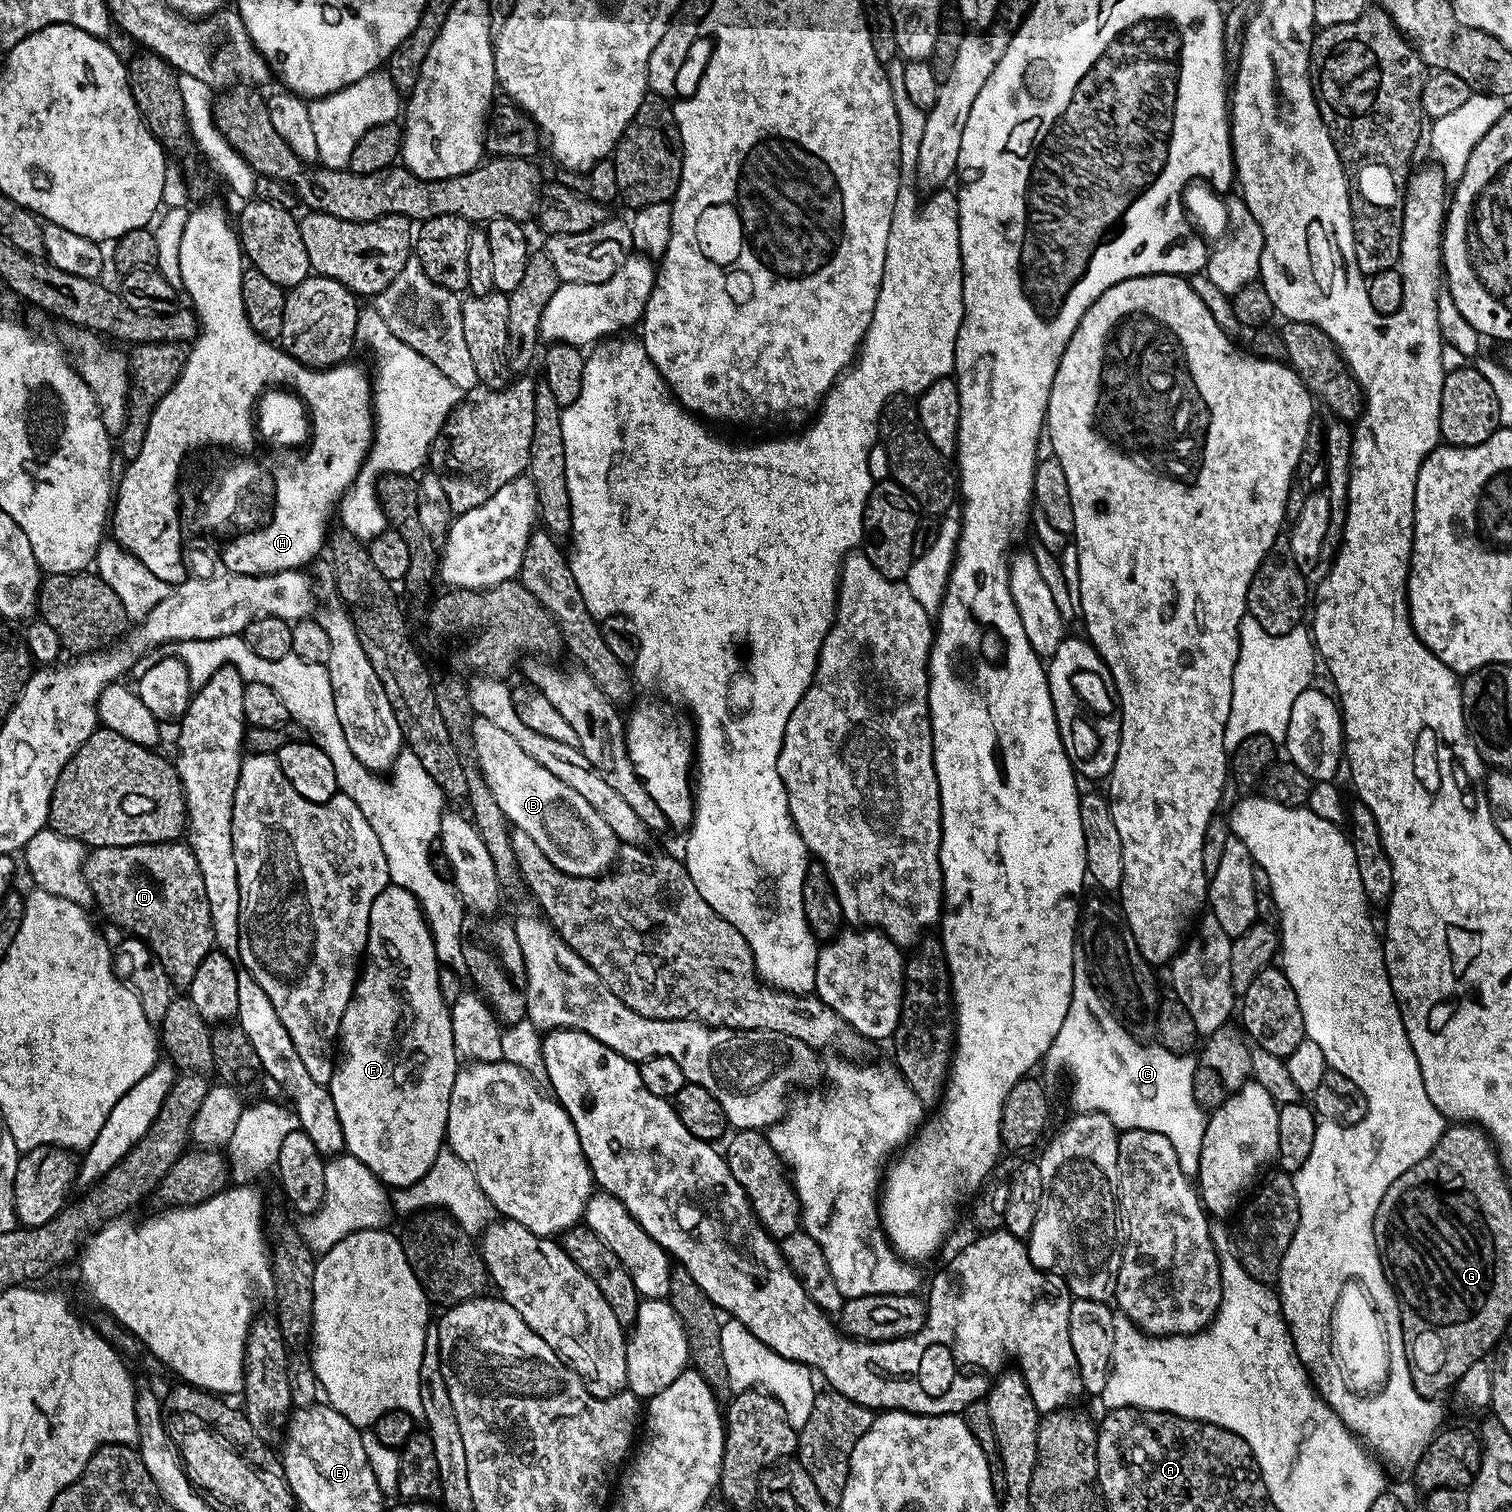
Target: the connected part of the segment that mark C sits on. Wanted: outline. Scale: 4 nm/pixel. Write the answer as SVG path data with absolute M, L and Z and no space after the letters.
M1076 947L1070 1010L1066 1010L1062 1030L1058 1030L1058 1034L1050 1046L1046 1064L1048 1063L1052 1068L1065 1068L1072 1075L1072 1104L1076 1107L1077 1113L1101 1112L1114 1121L1117 1129L1141 1128L1170 1138L1170 1146L1174 1146L1174 1154L1178 1154L1182 1174L1186 1174L1189 1178L1199 1177L1200 1143L1204 1137L1206 1112L1200 1107L1194 1094L1196 1060L1188 1054L1180 1055L1171 1052L1156 1042L1139 1044L1131 1034L1133 1035L1117 1019L1103 995L1094 987L1086 954L1080 947Z

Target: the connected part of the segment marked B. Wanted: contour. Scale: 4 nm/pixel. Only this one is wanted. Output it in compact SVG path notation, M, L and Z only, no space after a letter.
M476 716L472 732L478 766L508 824L515 831L530 834L534 846L542 850L553 866L567 876L599 878L617 863L618 841L614 830L610 830L606 818L602 818L578 790L570 790L562 778L554 778L546 766L538 766L510 734L494 726L494 722Z

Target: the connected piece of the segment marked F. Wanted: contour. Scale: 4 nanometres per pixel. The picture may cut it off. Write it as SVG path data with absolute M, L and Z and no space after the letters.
M389 883L378 898L374 898L374 906L370 906L370 922L368 923L368 946L366 959L358 973L356 989L352 991L350 1002L342 1014L340 1034L338 1037L338 1063L332 1073L331 1082L326 1085L334 1098L334 1110L338 1110L338 1122L342 1122L342 1134L347 1155L358 1158L380 1179L381 1184L389 1189L405 1188L421 1180L430 1170L434 1158L445 1147L446 1122L450 1110L450 1090L454 1086L454 1078L458 1071L458 1059L454 1048L454 1035L451 1030L451 1014L449 1001L444 1001L444 992L440 989L441 965L436 959L432 933L428 931L428 922L420 911L420 904L405 888Z

